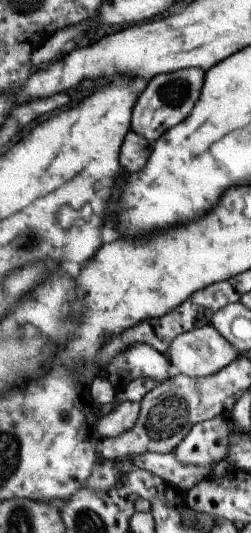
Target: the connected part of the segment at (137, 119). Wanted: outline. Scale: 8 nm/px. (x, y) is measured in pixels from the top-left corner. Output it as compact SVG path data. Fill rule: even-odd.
M186 68L179 72L169 72L169 74L157 74L149 80L147 88L143 94L137 96L137 102L133 106L131 114L131 130L143 136L147 142L155 142L165 130L171 126L179 124L189 110L193 108L199 88L203 84L203 70L201 68Z

